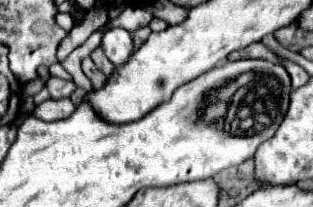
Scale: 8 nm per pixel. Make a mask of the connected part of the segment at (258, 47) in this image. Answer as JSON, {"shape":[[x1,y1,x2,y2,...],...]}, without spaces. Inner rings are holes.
{"shape":[[255,42,239,52,231,52,231,56,229,56,229,60,245,60,245,58,263,58,273,64,281,64,281,58,273,50,269,50,263,42]]}

